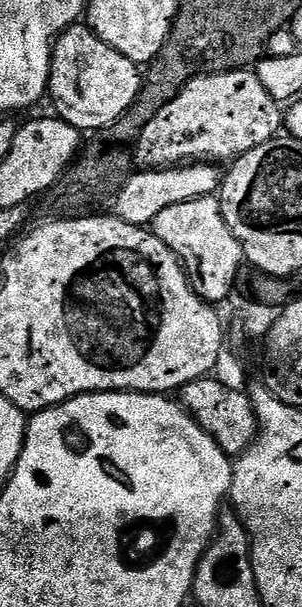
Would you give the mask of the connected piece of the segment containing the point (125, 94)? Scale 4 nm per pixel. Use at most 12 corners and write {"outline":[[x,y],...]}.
{"outline":[[86,25],[54,41],[49,98],[105,132],[142,94],[139,64]]}

